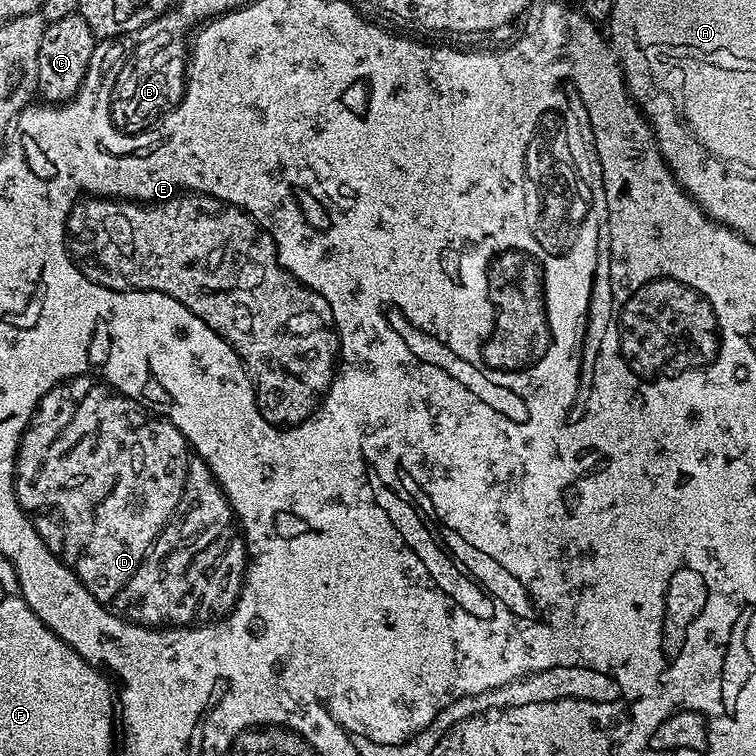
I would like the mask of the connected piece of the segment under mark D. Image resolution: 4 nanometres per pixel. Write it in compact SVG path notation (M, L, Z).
M95 375L74 376L71 380L64 381L63 384L54 385L47 394L41 396L40 405L37 406L36 412L33 414L32 420L24 432L24 436L20 439L20 448L16 452L16 500L22 506L22 510L32 517L32 524L38 530L38 534L42 538L44 545L46 545L67 568L72 569L72 573L84 583L86 590L90 590L90 594L94 594L97 602L115 612L116 615L123 616L125 620L131 620L134 624L142 624L150 628L159 628L161 626L196 626L201 622L212 622L217 618L227 616L236 604L236 599L240 597L240 587L244 585L244 570L246 567L244 537L240 531L240 525L236 515L232 512L230 502L224 497L224 491L218 486L216 479L212 477L212 471L206 466L203 458L186 442L184 435L180 433L169 420L164 419L163 416L157 416L156 413L148 411L147 408L143 408L138 402L134 402L130 397L117 392L115 388L111 388L109 384L104 383L103 379L97 378Z

